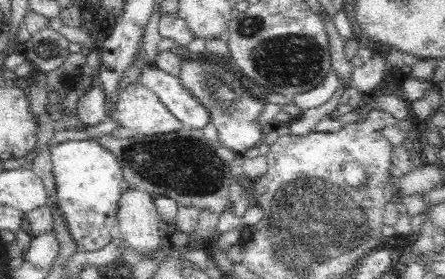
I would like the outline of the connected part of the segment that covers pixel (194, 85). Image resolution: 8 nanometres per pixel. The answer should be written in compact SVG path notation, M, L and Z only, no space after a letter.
M212 55L200 59L187 57L180 59L180 73L178 73L180 84L189 89L189 92L209 111L210 124L218 130L219 143L238 153L239 156L261 144L267 129L261 127L256 119L262 115L266 102L253 97L250 89L243 87L241 77L230 71L220 59Z

